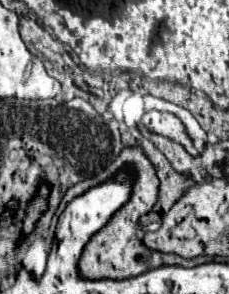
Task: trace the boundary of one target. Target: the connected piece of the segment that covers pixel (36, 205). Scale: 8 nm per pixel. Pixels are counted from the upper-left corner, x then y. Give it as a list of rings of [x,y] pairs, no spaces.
[[[43,184],[35,196],[35,200],[31,200],[31,204],[27,206],[25,212],[25,220],[23,220],[23,236],[29,234],[35,228],[35,222],[41,218],[43,208],[47,206],[47,184]]]

